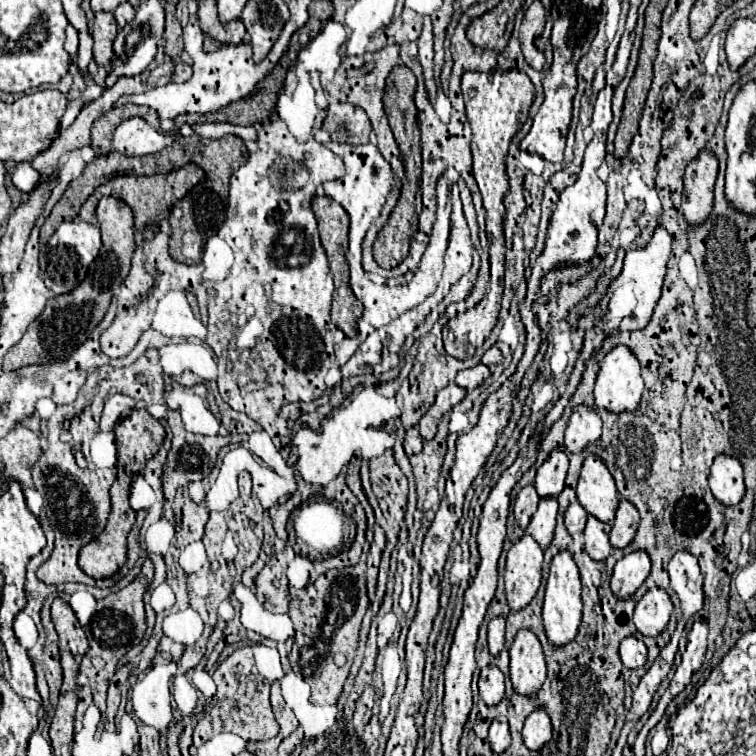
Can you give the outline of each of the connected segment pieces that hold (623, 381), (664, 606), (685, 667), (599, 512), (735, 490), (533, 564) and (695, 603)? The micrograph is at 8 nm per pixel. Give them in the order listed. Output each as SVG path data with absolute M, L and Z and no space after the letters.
M624 344L612 346L598 368L594 386L596 406L612 412L632 412L640 402L642 390L638 358Z
M650 588L636 604L634 624L644 636L658 636L672 614L670 596L662 588Z
M694 622L690 634L688 634L688 646L686 652L682 654L682 662L676 668L676 674L666 690L666 696L672 698L676 696L680 690L684 690L684 686L690 682L692 674L700 668L702 660L704 660L704 652L707 650L708 644L708 625L704 622Z
M596 454L586 456L576 494L578 502L590 516L596 516L602 522L612 522L620 498L612 474L608 472L602 458L596 458Z
M718 454L710 472L710 490L722 504L738 504L744 496L742 464L728 454Z
M528 534L508 550L504 584L508 606L512 610L522 610L534 598L542 580L542 560L540 544Z
M678 550L668 564L670 584L680 598L684 614L694 614L702 608L702 572L698 560L686 550Z

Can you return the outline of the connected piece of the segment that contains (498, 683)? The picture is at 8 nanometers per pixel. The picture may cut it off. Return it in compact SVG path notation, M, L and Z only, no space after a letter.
M490 664L480 670L480 680L478 680L478 690L482 700L490 704L498 704L504 698L504 674L500 672L498 666Z

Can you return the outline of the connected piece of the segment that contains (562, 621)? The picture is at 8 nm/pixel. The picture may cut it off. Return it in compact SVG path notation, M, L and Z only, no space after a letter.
M560 550L552 558L552 564L550 564L550 576L548 576L546 596L544 596L544 606L542 606L542 618L544 618L544 628L546 628L548 640L558 646L568 644L578 632L580 616L582 616L582 600L580 600L578 566L576 566L570 550Z

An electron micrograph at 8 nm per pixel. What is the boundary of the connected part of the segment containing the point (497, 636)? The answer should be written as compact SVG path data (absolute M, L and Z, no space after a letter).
M494 616L488 622L488 648L492 656L496 656L504 648L504 624L506 624L504 616Z

